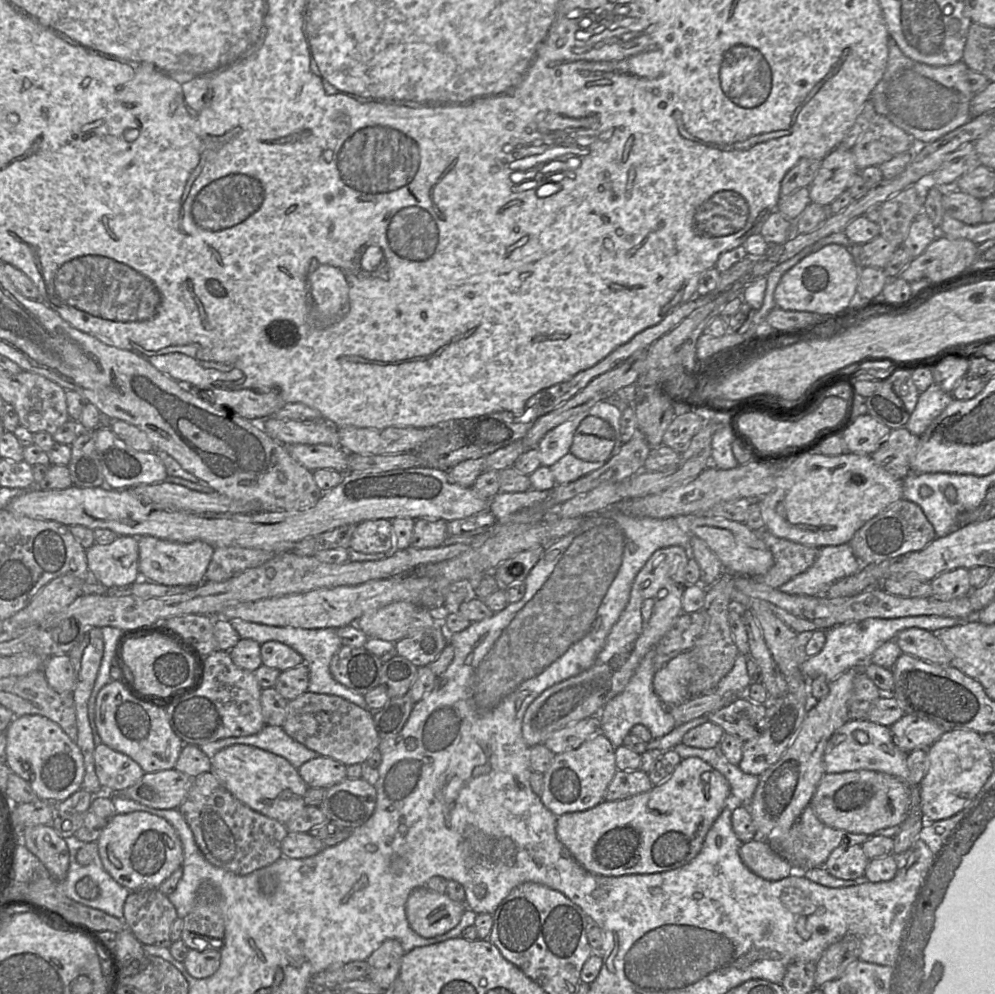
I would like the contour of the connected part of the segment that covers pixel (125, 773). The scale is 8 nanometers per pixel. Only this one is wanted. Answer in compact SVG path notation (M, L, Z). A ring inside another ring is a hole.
M105 744L94 750L95 771L104 792L119 792L134 785L145 774L130 757Z

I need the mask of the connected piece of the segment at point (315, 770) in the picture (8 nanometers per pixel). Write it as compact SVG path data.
M326 756L303 763L298 772L309 788L329 788L347 778L347 766Z

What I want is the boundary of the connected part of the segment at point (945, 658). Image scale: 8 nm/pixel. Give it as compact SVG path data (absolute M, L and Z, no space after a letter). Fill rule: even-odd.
M920 628L899 632L894 641L903 654L909 654L935 665L951 665L952 654L935 633Z

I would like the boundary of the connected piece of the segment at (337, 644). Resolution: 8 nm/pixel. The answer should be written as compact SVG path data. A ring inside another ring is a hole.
M235 618L235 619L232 619L232 620L229 620L230 621L230 624L232 625L232 627L238 632L238 634L240 635L241 638L243 639L252 639L254 641L256 641L257 643L259 643L260 645L265 643L265 642L268 642L268 641L277 641L277 642L281 642L289 647L291 647L292 649L294 649L295 651L297 651L302 657L303 657L303 663L306 664L306 666L308 667L309 669L309 685L308 685L308 689L307 691L308 692L313 692L313 693L320 693L320 694L330 694L330 695L336 695L336 696L339 696L349 702L352 702L356 705L358 705L359 707L365 709L365 710L368 710L370 711L372 714L375 713L375 711L371 711L368 706L367 706L367 703L364 699L364 696L360 695L360 694L357 694L357 693L354 693L353 691L351 691L350 689L348 689L347 687L345 687L344 685L340 684L339 682L337 682L331 675L331 672L330 672L330 662L331 662L331 659L332 657L334 656L334 654L341 648L342 646L342 642L341 642L341 639L340 637L338 636L337 634L337 629L338 628L321 628L321 629L318 629L318 628L314 628L314 629L303 629L303 628L294 628L294 627L277 627L277 626L270 626L270 625L265 625L265 624L259 624L259 623L254 623L254 622L248 622L248 621L245 621L245 620L242 620L242 619L238 619L238 618Z

